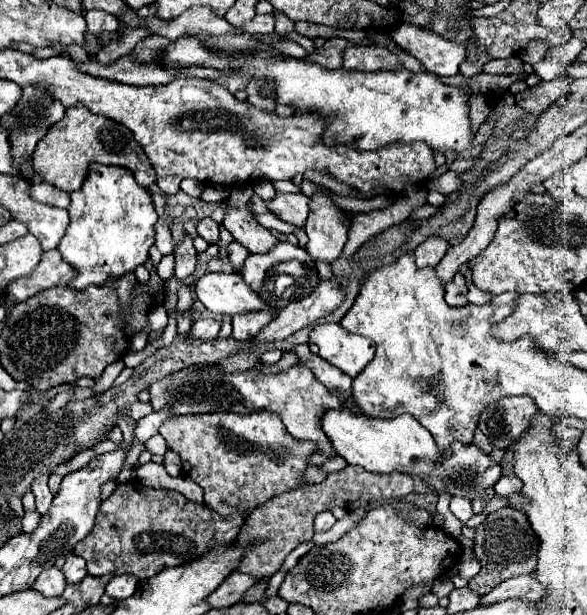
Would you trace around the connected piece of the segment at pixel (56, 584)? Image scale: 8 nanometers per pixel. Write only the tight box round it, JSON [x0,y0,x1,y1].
[31,567,65,597]

